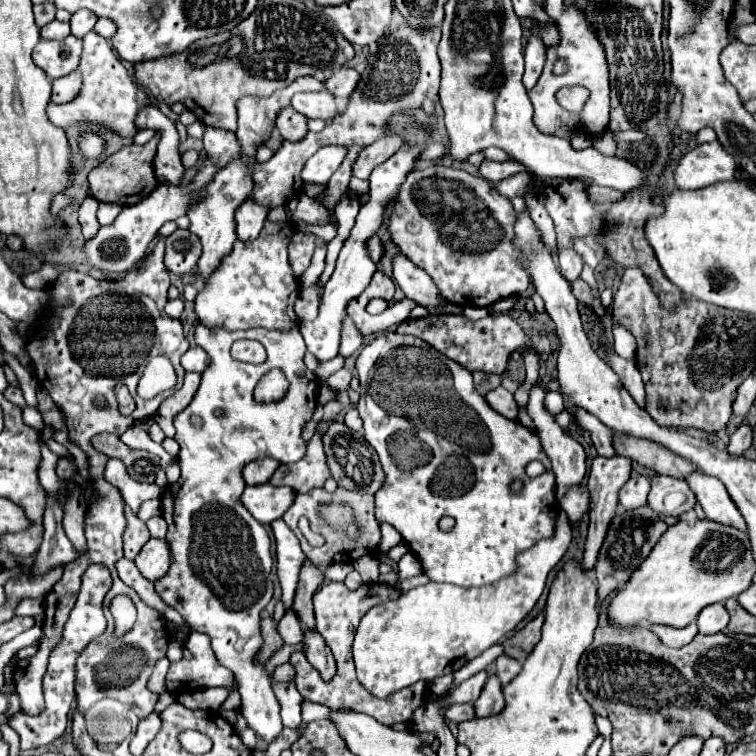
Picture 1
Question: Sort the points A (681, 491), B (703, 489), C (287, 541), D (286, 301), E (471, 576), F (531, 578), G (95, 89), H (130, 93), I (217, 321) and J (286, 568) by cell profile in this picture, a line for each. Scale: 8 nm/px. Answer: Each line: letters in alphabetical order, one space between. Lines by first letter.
A
B
C J
D I
E
F
G H

